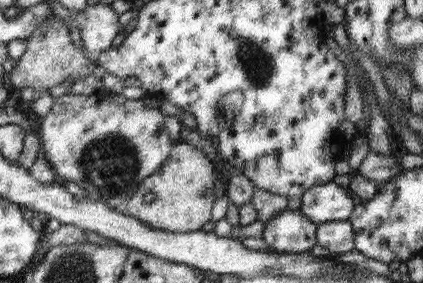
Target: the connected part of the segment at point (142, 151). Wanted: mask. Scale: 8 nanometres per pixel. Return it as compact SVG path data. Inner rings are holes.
M100 89L92 95L72 92L54 98L51 111L39 125L41 154L54 167L60 182L74 182L87 192L93 202L105 202L117 212L125 212L127 202L136 193L140 183L156 173L173 151L173 139L165 129L165 115L158 108L147 107L143 100L127 99L122 93Z

